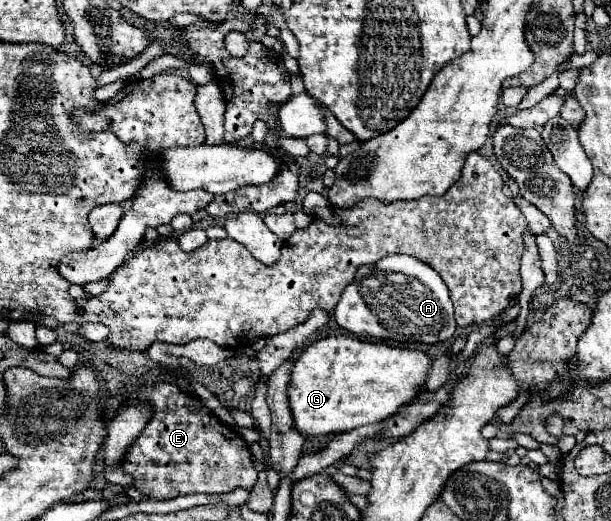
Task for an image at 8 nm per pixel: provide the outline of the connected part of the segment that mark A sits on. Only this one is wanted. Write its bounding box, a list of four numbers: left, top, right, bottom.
[333,254,457,346]

